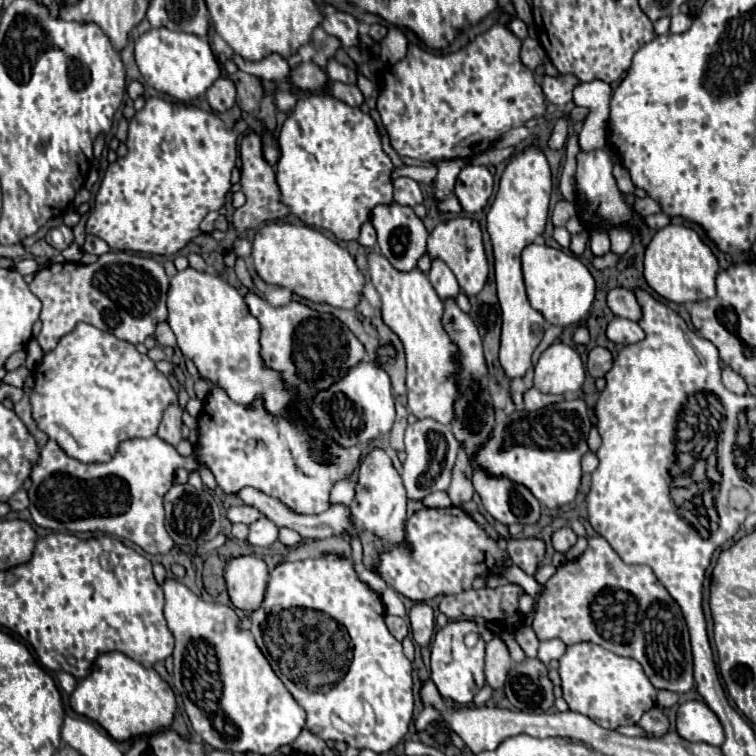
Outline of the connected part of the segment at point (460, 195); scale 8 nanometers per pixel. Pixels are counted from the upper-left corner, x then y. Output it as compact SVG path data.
M468 164L460 170L454 194L460 200L462 208L470 214L480 212L494 192L494 178L486 166Z

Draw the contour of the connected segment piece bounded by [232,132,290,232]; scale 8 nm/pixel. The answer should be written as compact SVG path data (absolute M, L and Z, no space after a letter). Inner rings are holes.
M248 132L242 138L240 160L242 160L242 180L240 180L240 184L242 184L242 192L246 194L246 204L240 206L234 212L234 218L232 218L234 228L238 232L246 232L246 230L254 230L254 228L262 226L264 222L284 218L290 212L290 208L284 202L280 202L280 188L276 184L276 174L274 174L272 166L262 156L262 140L256 132Z

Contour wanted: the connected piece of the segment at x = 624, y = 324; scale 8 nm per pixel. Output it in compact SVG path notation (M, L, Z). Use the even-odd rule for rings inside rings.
M614 318L608 324L606 334L616 344L634 344L644 340L644 330L638 326L638 322L632 322L626 318Z

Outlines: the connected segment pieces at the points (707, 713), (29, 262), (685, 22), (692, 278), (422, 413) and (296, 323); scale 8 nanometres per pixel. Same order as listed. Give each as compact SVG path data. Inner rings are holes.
M690 700L678 708L676 730L688 742L706 742L712 746L724 744L724 730L718 716L708 708L708 704Z
M24 258L24 260L18 260L16 266L14 266L22 276L28 276L28 274L36 274L38 272L38 262L34 258Z
M676 14L676 16L670 18L670 32L672 32L672 34L686 32L686 30L690 28L690 24L692 24L690 16L686 16L686 14Z
M668 224L658 230L644 252L644 278L648 286L662 298L684 304L716 296L714 278L718 274L718 260L700 236L688 226Z
M370 252L366 258L370 282L382 298L382 318L392 332L398 334L406 350L408 410L418 420L432 418L440 424L450 424L452 404L456 400L456 362L452 360L456 348L452 348L452 342L440 324L444 310L442 300L422 270L414 268L410 272L400 272L380 252Z
M254 292L246 294L246 304L262 326L260 346L264 362L278 370L288 388L298 390L300 398L312 398L318 390L340 380L364 358L362 342L332 314L320 314L302 302L290 302L288 306L274 308Z

